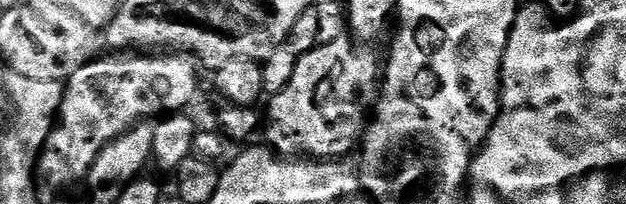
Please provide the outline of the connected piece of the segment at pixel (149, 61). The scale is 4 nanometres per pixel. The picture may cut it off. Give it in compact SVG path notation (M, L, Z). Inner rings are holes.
M172 50L167 54L108 55L112 56L104 54L89 60L64 84L64 103L34 164L38 176L40 171L52 188L68 188L79 180L81 183L94 166L94 158L111 140L140 120L183 113L196 96L201 69L189 53Z

